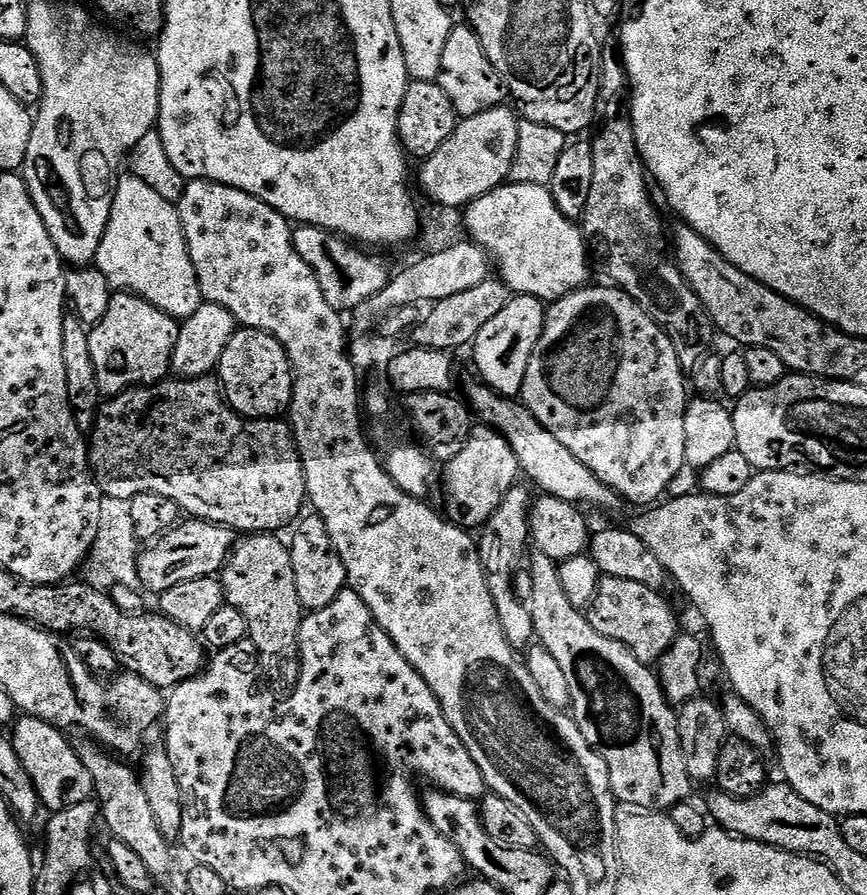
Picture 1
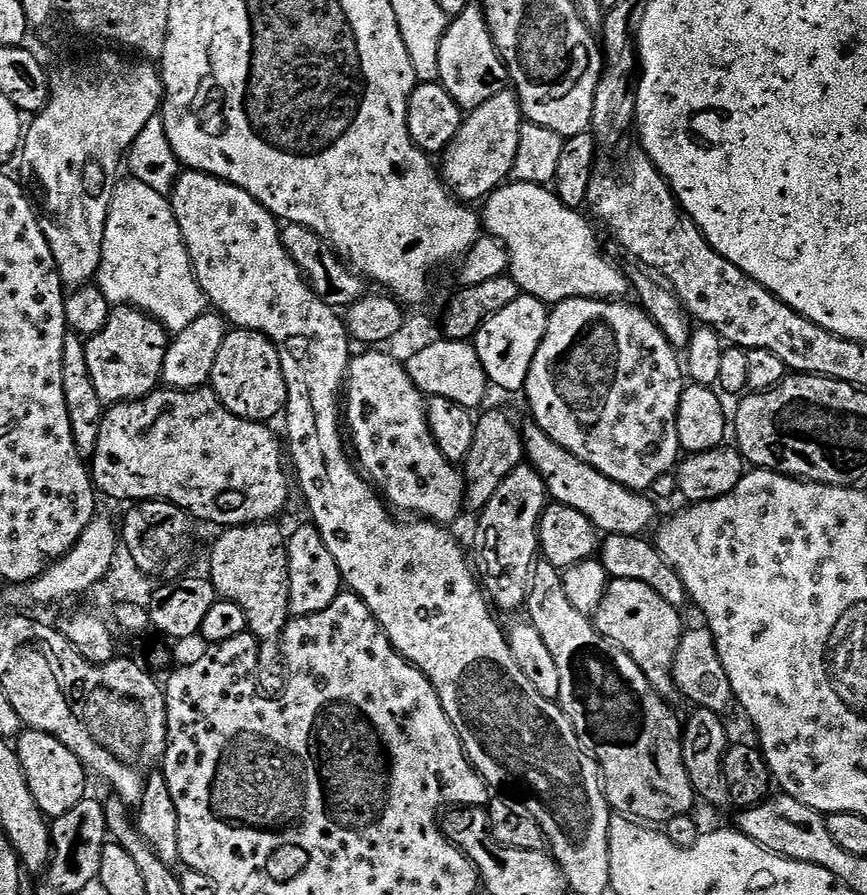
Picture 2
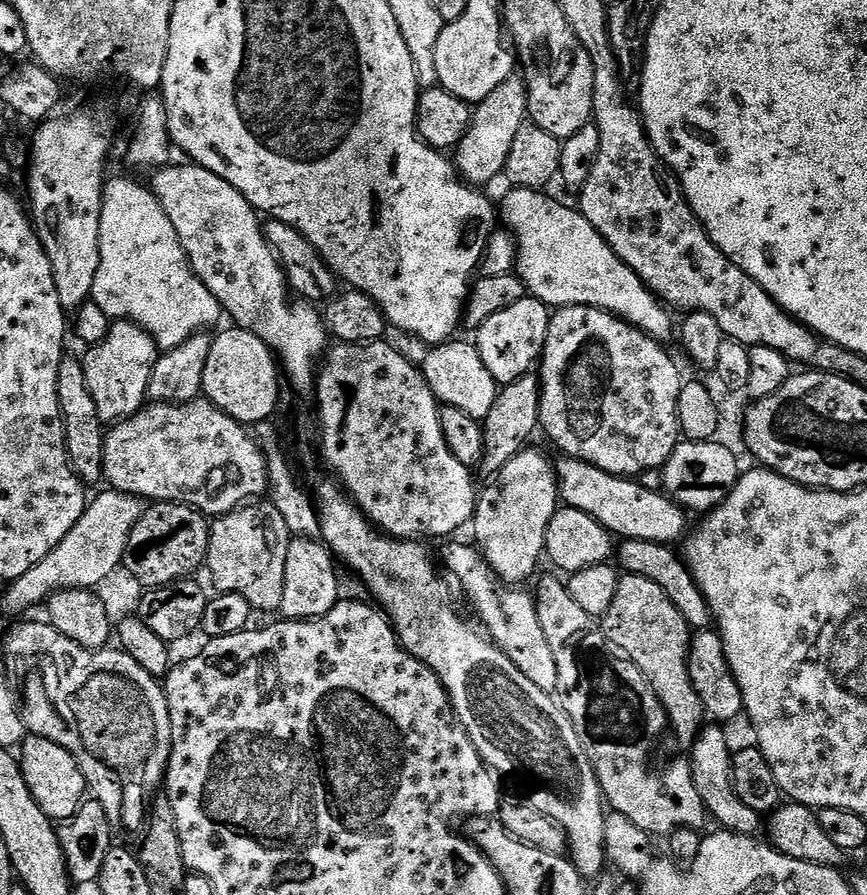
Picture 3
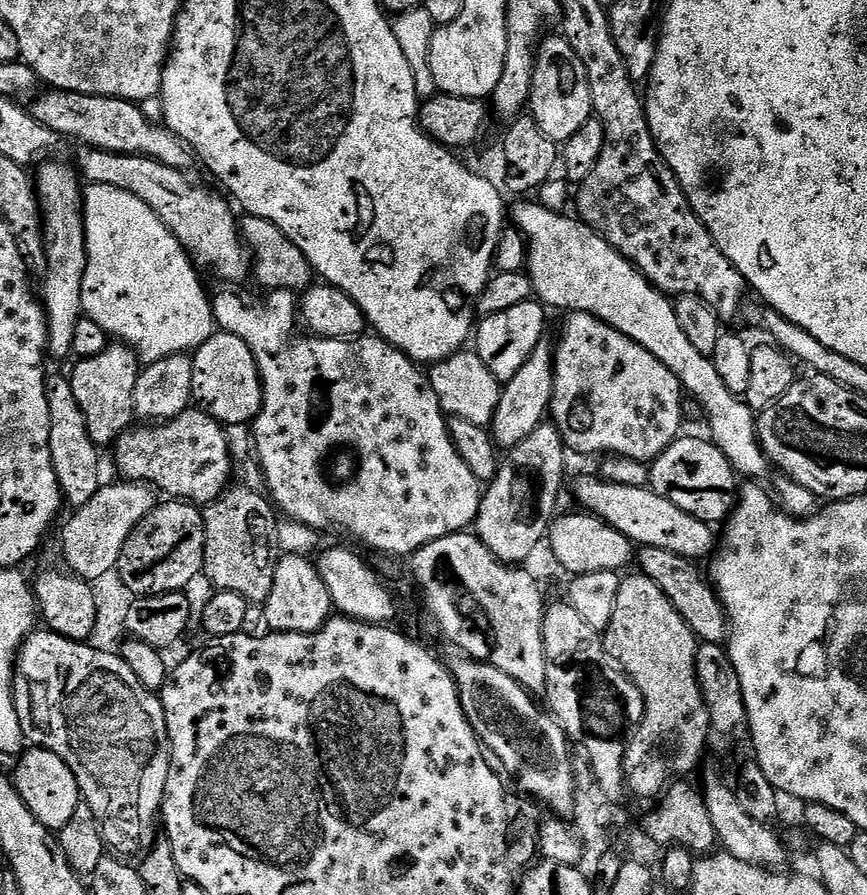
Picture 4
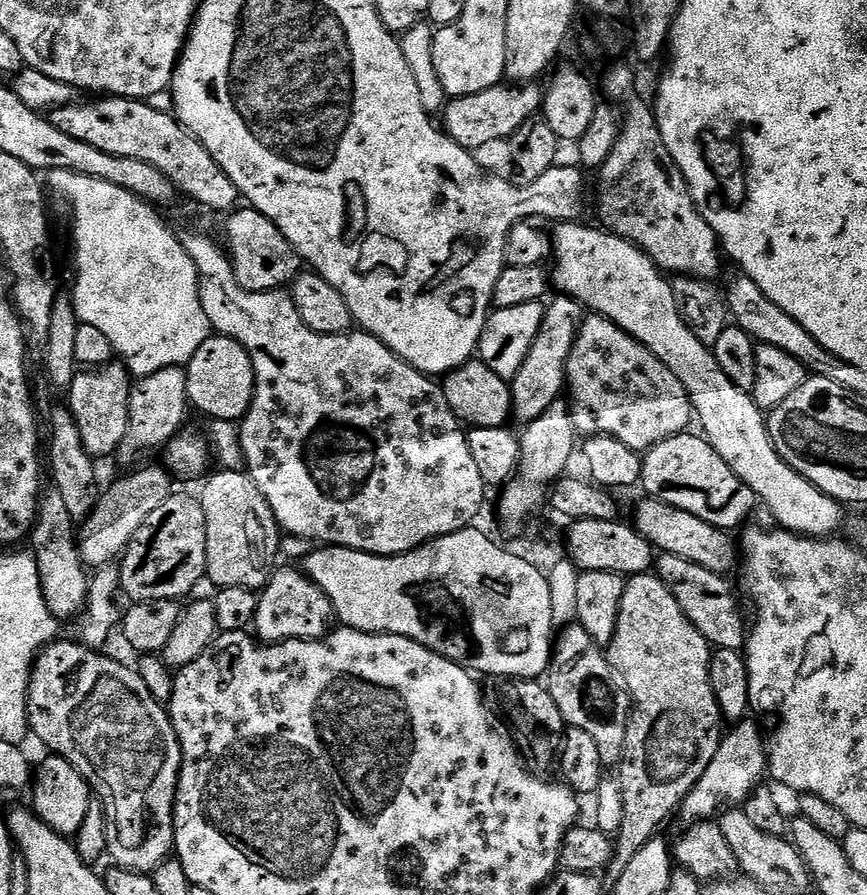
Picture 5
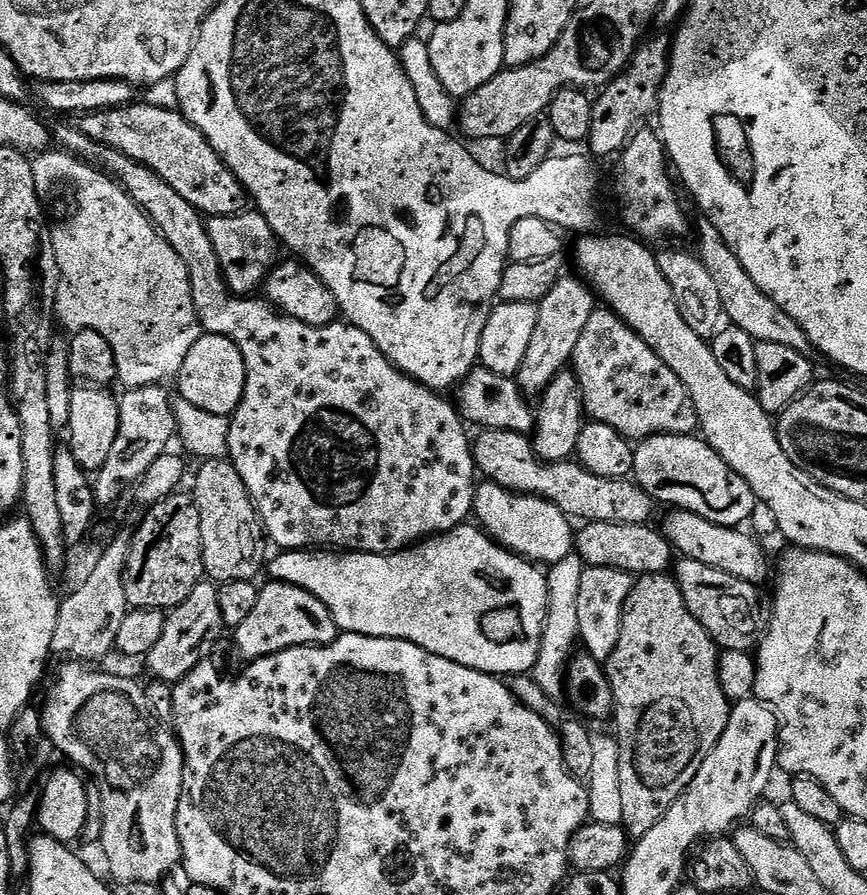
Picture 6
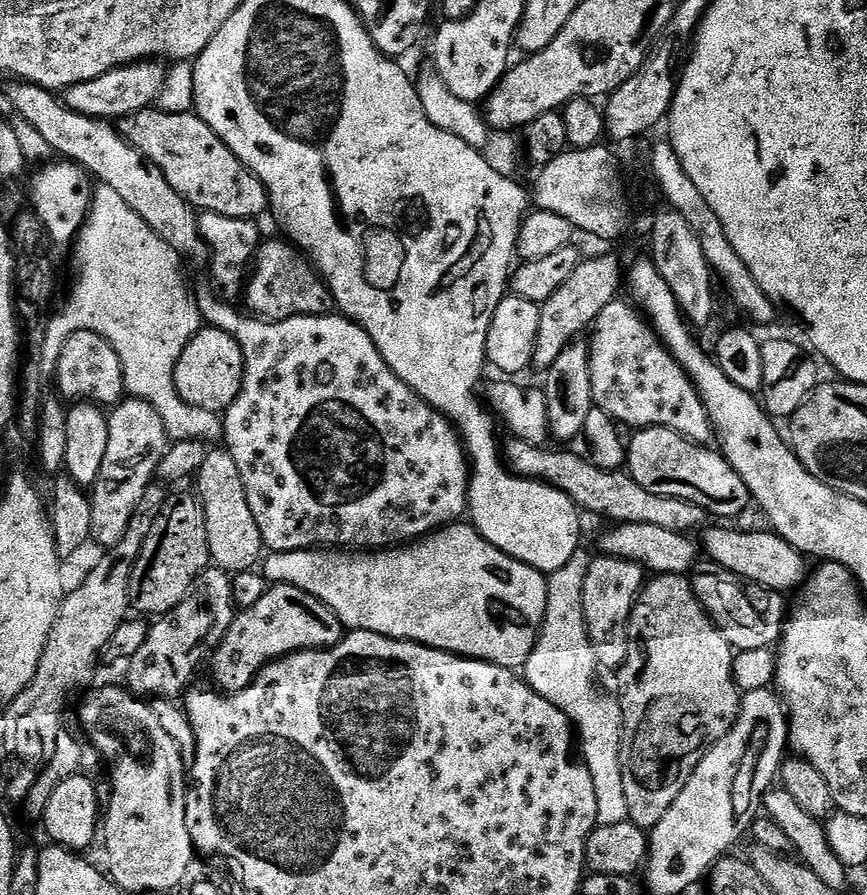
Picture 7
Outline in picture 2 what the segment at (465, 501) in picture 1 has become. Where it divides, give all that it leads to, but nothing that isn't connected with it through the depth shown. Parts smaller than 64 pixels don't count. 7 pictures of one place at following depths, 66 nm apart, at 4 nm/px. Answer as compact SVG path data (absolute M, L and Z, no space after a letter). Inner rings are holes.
M488 412L484 417L479 417L476 433L474 434L474 446L470 446L470 454L462 465L464 473L464 499L473 513L479 514L494 498L494 490L502 486L506 474L510 474L519 464L525 463L524 437L521 429L504 412Z

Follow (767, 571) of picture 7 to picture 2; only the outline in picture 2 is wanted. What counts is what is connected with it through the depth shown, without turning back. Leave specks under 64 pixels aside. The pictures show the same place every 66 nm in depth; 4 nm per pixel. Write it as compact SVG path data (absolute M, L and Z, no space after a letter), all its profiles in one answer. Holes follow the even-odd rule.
M534 422L523 425L522 435L527 463L531 464L532 469L543 478L544 485L548 487L549 497L555 503L565 504L586 514L596 527L597 533L610 536L614 534L638 536L647 533L647 528L651 529L657 523L654 506L656 504L647 495L632 492L626 486L606 478L606 474L594 470L594 466L570 454L570 450L562 447L557 440L552 440Z

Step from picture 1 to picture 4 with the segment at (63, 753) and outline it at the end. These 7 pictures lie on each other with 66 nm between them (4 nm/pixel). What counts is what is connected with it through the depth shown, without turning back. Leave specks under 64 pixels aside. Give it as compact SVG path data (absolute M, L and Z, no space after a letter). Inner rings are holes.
M32 746L19 757L14 779L16 789L22 794L22 802L30 806L34 818L42 826L61 830L76 816L82 807L79 777L75 767L65 757L54 754L42 746Z

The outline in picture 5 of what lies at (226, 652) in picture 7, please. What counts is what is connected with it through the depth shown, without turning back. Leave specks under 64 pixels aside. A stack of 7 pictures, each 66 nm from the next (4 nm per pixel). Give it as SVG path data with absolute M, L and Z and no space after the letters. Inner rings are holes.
M277 567L259 593L260 601L254 621L254 632L263 643L282 640L323 640L330 631L334 613L330 598L303 571Z

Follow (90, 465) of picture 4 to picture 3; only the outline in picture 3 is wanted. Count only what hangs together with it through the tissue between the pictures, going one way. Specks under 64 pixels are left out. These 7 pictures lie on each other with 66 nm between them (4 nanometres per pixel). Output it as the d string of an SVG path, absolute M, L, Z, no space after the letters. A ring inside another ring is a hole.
M66 358L58 370L58 402L62 406L62 418L66 430L66 450L72 468L80 475L85 485L104 480L104 438L106 425L96 415L94 398L90 398L90 386L86 386L86 374L79 359Z

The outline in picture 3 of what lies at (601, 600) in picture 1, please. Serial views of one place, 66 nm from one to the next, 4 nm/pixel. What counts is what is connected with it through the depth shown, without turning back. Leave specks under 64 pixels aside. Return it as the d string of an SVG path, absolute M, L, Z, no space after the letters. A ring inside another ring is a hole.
M621 575L618 594L608 613L602 618L604 637L612 644L617 653L623 654L631 660L634 666L646 678L646 682L654 690L654 694L660 699L660 704L668 716L671 735L676 735L676 740L684 746L690 746L700 734L700 729L705 727L706 713L702 698L698 696L698 690L694 690L690 670L688 669L688 651L692 649L693 629L688 627L686 618L670 602L666 590L658 586L658 582L650 582L650 578L641 576Z

